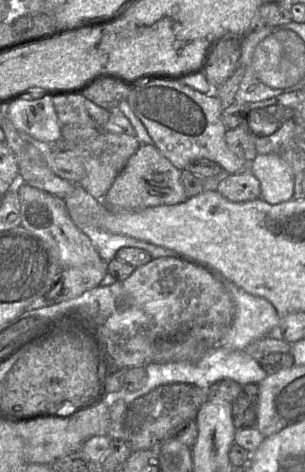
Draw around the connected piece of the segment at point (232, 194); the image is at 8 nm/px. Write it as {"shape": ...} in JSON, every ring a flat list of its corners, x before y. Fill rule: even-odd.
{"shape":[[248,170,226,174,217,192,231,202,247,202,261,198,259,180]]}

